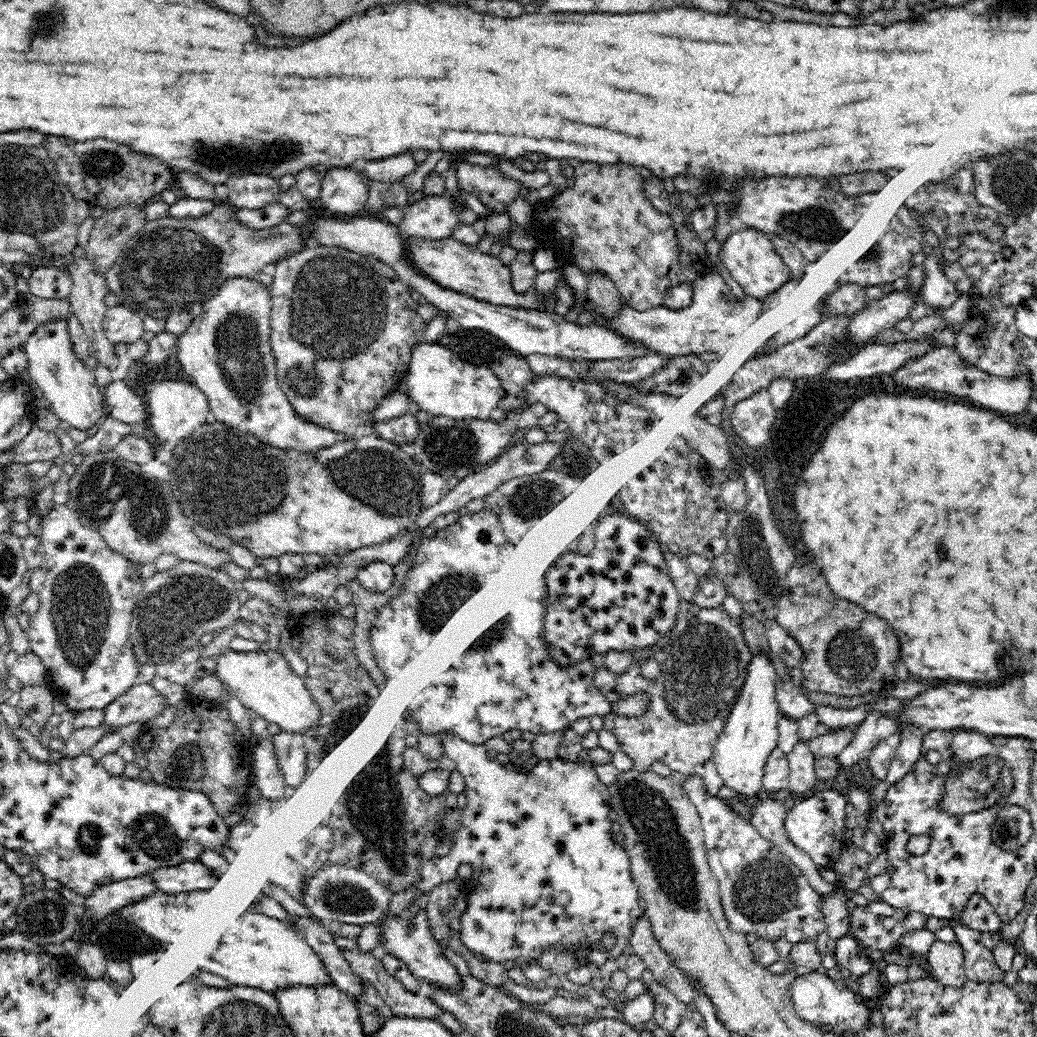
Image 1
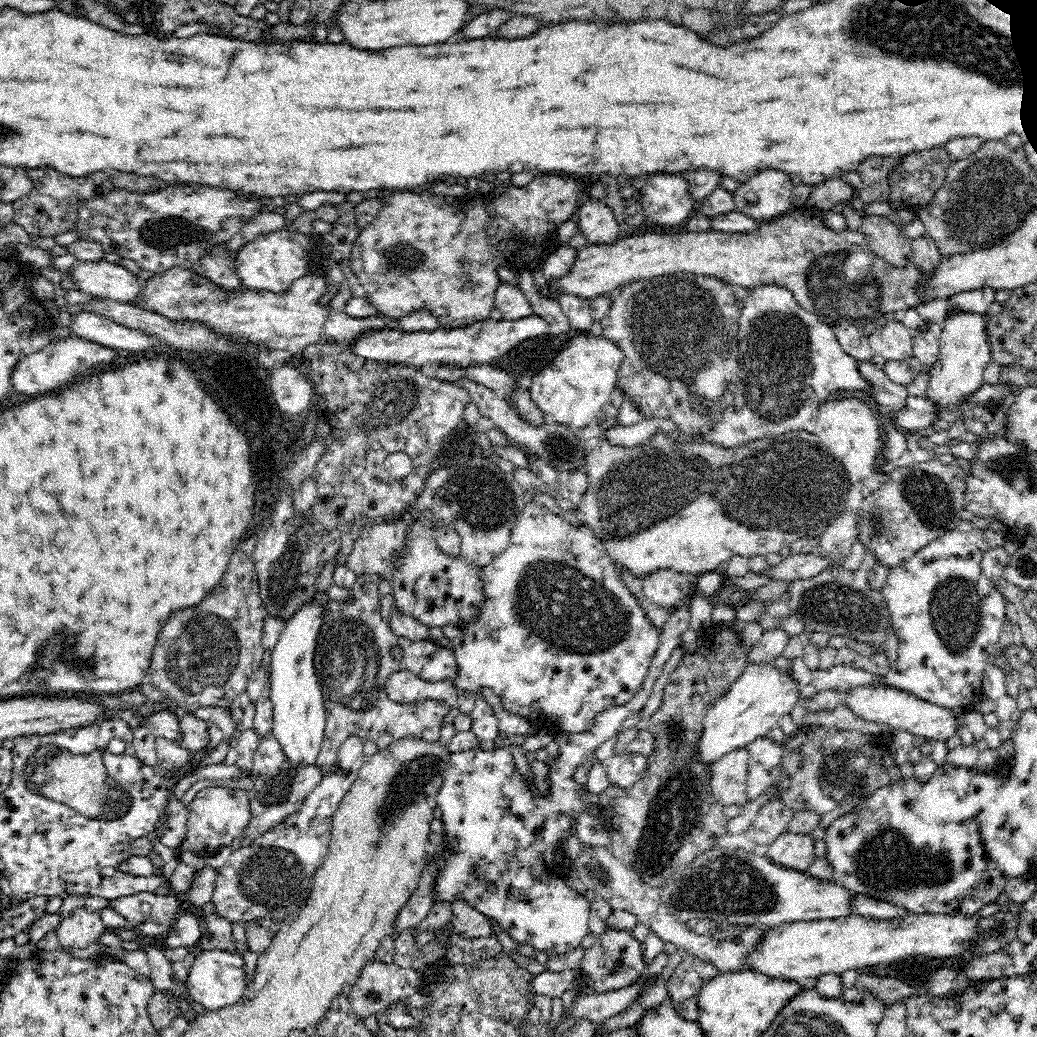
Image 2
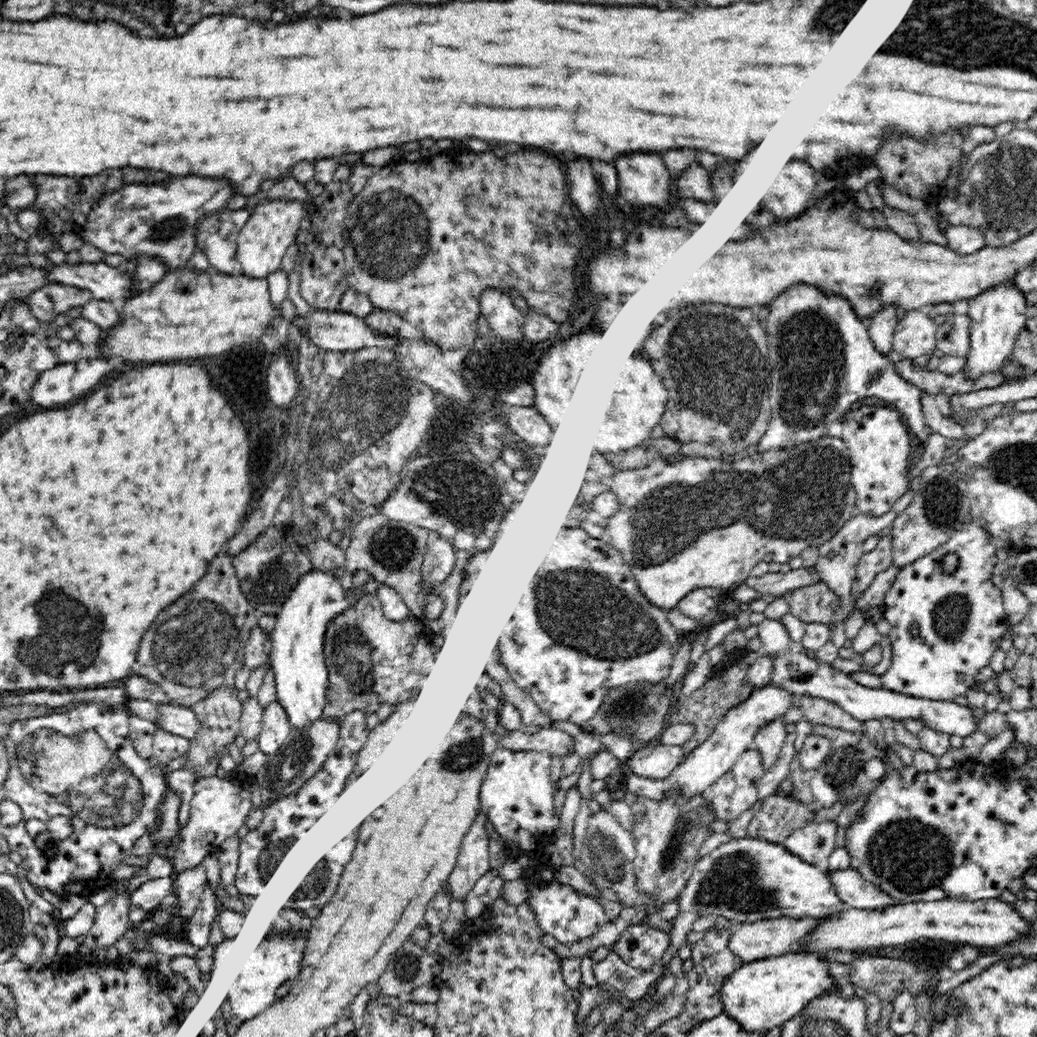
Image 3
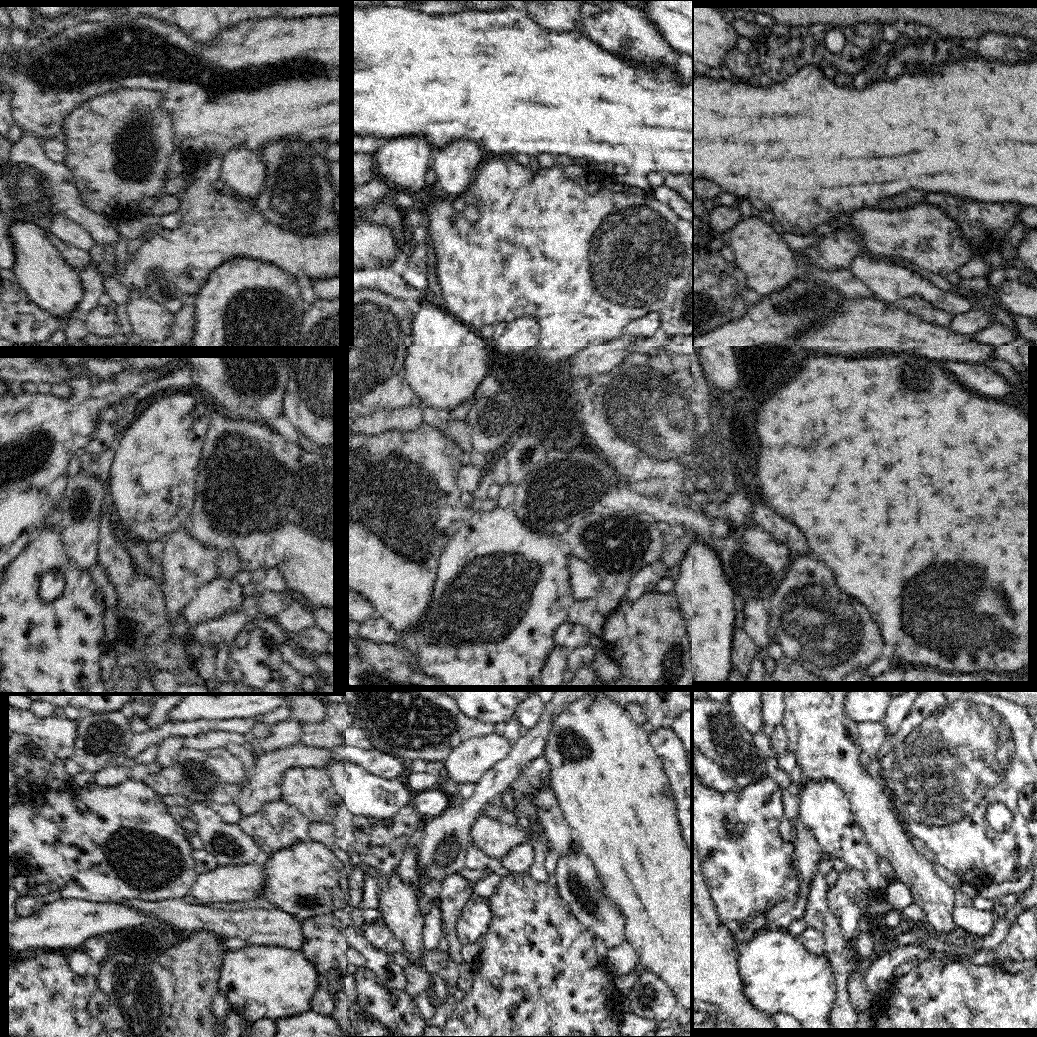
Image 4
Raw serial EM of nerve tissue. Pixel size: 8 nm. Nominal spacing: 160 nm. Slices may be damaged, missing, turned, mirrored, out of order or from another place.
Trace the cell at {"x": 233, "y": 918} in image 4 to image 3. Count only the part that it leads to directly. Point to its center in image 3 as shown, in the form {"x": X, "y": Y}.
{"x": 752, "y": 941}

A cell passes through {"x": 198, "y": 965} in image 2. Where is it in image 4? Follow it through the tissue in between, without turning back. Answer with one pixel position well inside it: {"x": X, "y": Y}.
{"x": 780, "y": 977}

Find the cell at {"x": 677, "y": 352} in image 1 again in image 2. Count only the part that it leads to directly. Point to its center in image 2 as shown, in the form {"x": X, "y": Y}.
{"x": 291, "y": 321}

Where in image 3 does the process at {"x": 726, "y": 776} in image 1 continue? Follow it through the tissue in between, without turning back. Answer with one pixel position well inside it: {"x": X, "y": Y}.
{"x": 297, "y": 659}

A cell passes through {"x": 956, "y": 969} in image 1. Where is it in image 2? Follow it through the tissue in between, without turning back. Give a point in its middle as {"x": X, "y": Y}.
{"x": 82, "y": 928}

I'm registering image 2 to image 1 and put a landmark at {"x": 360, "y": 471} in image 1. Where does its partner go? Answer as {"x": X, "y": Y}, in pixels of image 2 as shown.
{"x": 660, "y": 482}

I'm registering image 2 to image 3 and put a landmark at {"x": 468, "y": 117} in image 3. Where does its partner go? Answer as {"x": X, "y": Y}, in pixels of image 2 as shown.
{"x": 484, "y": 153}

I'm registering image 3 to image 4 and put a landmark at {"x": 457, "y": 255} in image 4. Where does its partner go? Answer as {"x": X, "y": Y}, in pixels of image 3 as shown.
{"x": 584, "y": 259}

